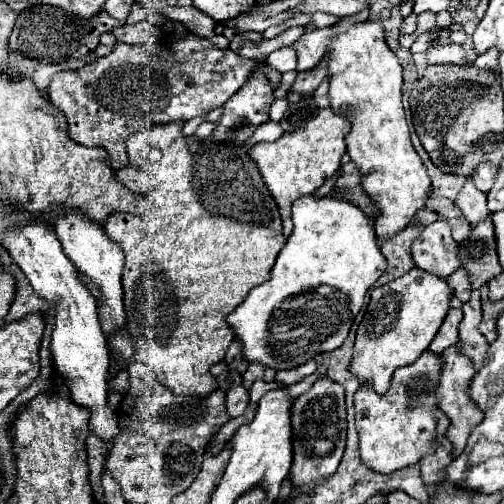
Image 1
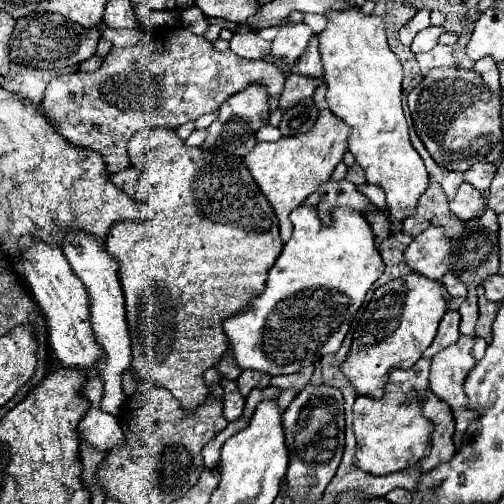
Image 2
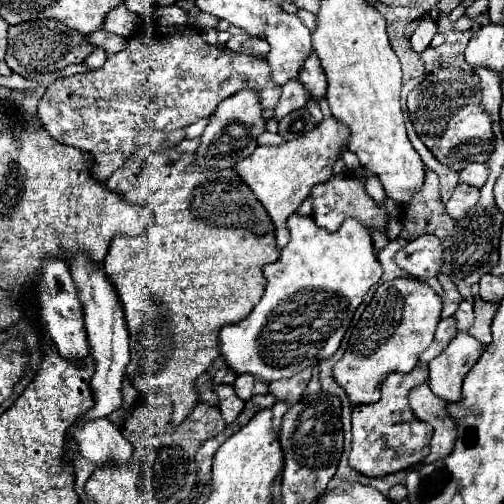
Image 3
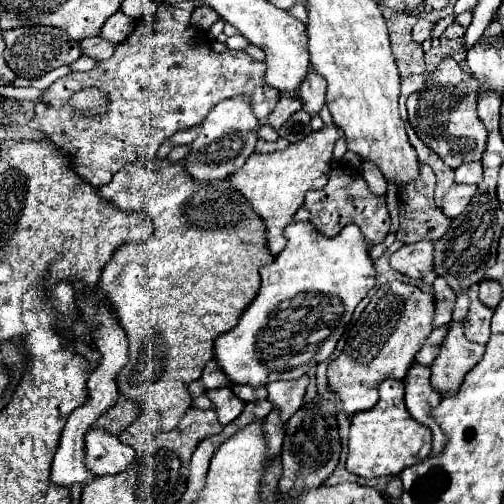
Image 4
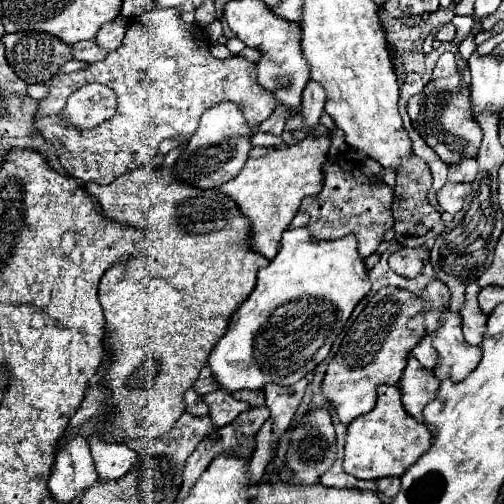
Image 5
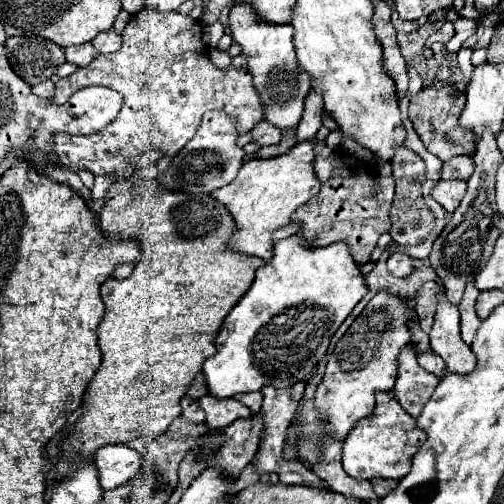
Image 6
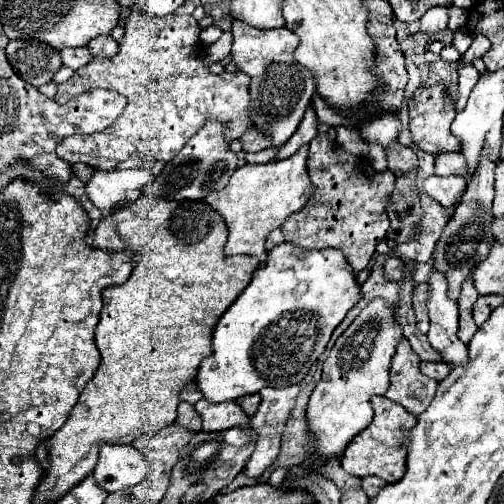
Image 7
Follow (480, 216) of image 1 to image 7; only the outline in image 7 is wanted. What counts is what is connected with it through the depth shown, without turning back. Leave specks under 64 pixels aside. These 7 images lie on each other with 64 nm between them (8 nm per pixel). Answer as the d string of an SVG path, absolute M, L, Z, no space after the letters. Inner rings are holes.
M432 174L432 176L428 176L424 180L422 190L430 198L440 202L444 208L450 208L458 200L458 196L464 192L464 184L466 184L464 178L460 178L456 174L450 174L450 176L436 176L436 174Z

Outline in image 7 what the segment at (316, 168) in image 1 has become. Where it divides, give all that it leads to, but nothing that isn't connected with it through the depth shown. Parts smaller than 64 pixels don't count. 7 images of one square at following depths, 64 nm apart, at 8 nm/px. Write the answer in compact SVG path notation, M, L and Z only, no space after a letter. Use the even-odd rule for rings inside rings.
M308 146L300 148L286 160L268 162L268 164L244 164L234 174L228 186L220 192L212 192L204 198L204 202L216 210L228 228L226 254L248 254L258 258L260 266L266 262L264 242L266 236L280 228L280 224L294 212L298 212L308 198L312 196L312 184L306 172L306 156Z

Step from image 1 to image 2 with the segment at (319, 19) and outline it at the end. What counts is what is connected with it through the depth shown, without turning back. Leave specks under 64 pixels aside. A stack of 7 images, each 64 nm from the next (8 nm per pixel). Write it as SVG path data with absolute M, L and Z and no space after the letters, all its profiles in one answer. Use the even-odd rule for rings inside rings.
M304 14L304 22L312 28L314 34L318 34L320 28L324 28L324 24L326 24L326 20L324 20L322 14Z

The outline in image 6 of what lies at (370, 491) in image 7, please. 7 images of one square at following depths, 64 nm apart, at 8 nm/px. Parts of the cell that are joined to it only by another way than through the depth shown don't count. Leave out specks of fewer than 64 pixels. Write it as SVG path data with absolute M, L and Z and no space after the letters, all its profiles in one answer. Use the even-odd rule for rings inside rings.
M372 478L370 484L372 484L374 494L376 494L378 498L382 498L386 492L390 492L392 488L396 488L398 482L396 482L396 480L384 480L384 478Z

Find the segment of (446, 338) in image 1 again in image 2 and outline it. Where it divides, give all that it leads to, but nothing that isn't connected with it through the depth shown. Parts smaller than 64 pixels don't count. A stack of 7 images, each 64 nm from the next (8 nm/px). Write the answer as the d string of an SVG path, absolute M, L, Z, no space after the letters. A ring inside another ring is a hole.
M446 312L440 326L438 326L438 334L434 338L434 342L430 344L430 348L424 352L426 358L436 356L436 352L444 350L446 346L454 344L454 340L460 336L458 334L458 322L460 322L460 314L458 312Z

